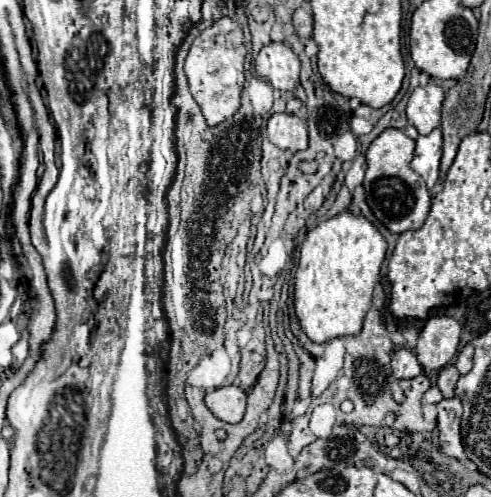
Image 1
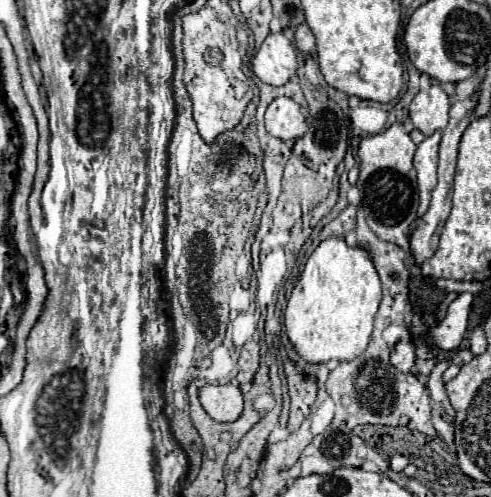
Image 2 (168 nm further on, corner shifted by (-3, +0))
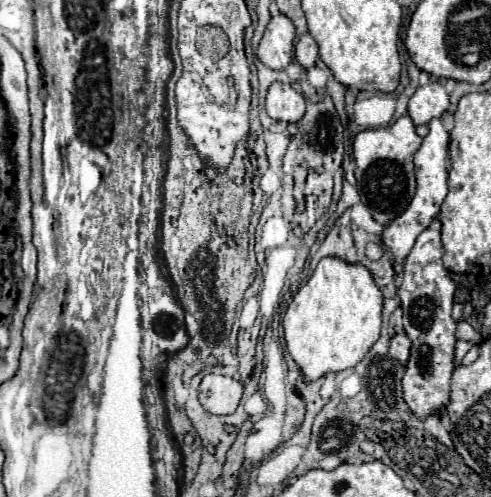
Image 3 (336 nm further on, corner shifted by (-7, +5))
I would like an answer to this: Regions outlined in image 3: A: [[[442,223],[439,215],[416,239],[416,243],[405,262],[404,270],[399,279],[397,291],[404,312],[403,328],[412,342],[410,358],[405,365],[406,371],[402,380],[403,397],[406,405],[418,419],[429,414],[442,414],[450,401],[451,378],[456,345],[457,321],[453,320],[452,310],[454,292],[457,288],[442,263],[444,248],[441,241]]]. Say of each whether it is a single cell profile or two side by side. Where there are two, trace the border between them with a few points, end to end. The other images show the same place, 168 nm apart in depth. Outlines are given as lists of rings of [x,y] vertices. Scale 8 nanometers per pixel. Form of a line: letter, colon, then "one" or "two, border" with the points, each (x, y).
A: one

